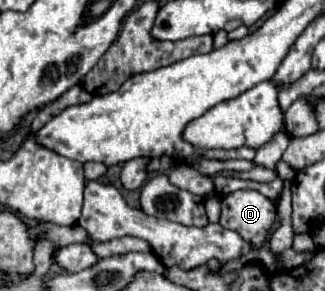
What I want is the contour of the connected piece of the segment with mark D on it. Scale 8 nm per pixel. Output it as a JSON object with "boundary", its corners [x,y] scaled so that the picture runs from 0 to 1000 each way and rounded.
{"boundary":[[[729,653],[680,687],[680,756],[686,784],[723,790],[772,852],[809,852],[822,832],[822,797],[846,770],[852,722],[846,694],[815,680],[785,653]]]}

